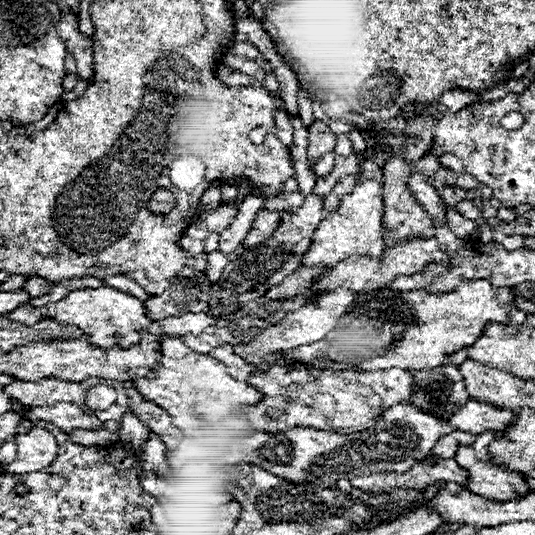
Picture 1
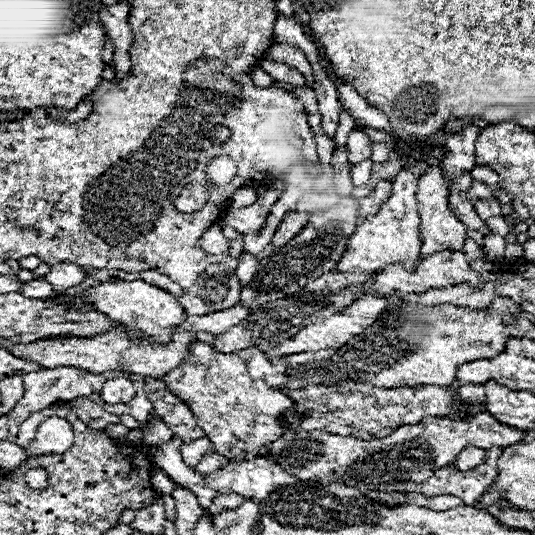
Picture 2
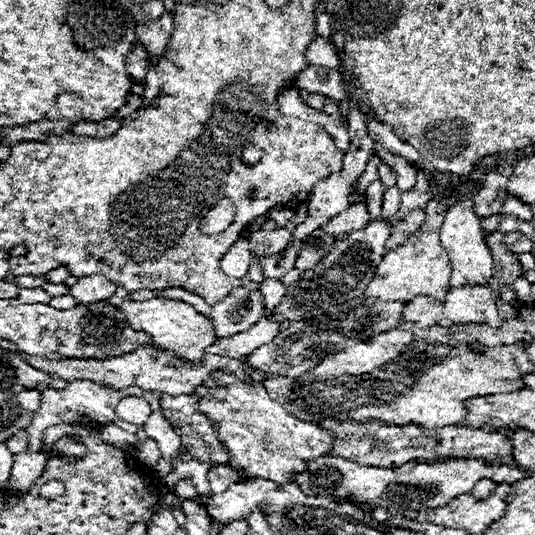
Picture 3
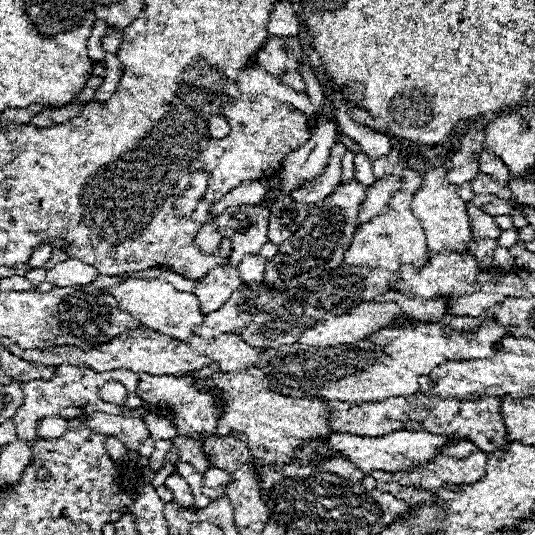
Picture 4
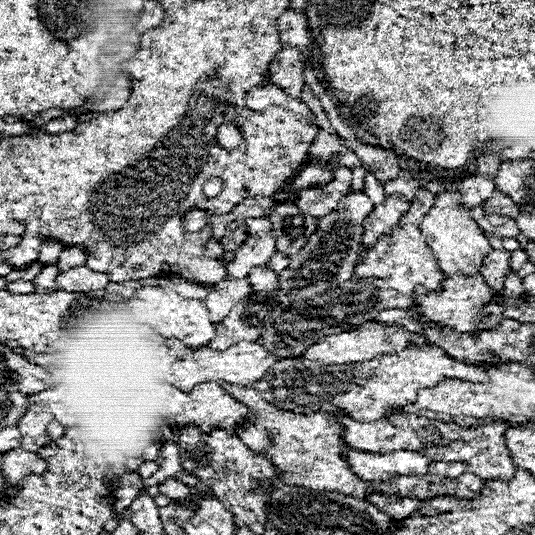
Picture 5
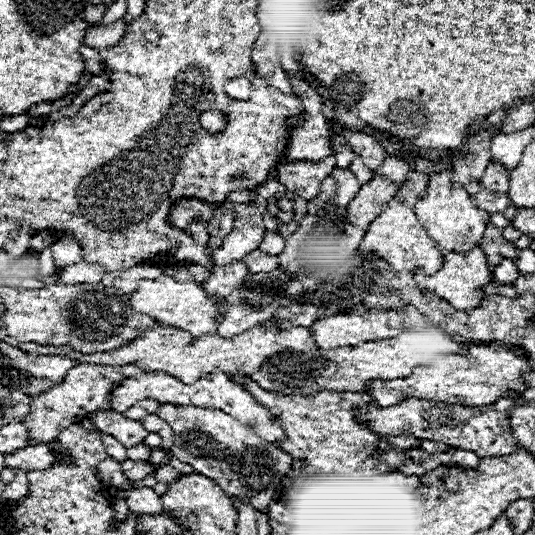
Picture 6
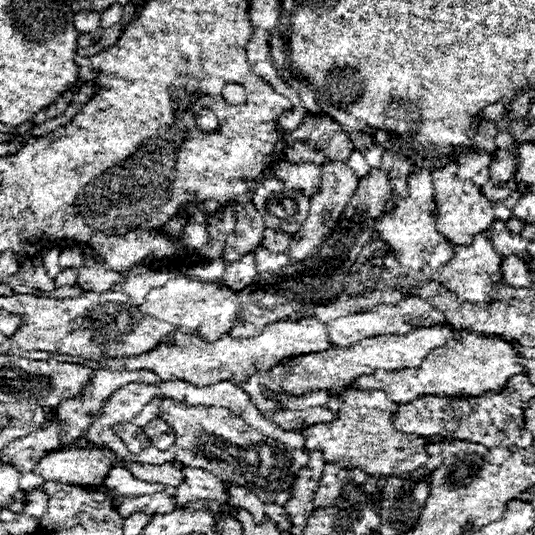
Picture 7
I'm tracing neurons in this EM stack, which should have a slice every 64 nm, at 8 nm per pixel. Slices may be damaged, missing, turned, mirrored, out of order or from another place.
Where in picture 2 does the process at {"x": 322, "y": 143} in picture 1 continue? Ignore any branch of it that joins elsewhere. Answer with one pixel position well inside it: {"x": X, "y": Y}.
{"x": 359, "y": 146}

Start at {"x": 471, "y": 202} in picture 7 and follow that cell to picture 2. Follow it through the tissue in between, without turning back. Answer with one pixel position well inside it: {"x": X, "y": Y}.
{"x": 440, "y": 230}

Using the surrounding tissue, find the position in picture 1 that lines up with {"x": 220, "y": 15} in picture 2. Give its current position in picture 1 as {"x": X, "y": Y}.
{"x": 176, "y": 17}

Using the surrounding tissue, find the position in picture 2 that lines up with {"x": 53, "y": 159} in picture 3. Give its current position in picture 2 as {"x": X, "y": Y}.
{"x": 22, "y": 146}

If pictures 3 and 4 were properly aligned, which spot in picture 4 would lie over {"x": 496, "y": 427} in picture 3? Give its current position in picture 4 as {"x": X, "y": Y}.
{"x": 479, "y": 391}

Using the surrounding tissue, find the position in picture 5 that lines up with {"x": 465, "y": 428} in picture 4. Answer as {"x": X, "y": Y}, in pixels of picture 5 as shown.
{"x": 465, "y": 450}

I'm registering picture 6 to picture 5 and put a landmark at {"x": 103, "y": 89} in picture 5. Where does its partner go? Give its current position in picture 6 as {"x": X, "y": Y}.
{"x": 89, "y": 82}

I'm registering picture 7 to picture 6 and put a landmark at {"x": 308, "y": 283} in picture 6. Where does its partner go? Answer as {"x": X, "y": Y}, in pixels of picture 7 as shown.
{"x": 313, "y": 283}

